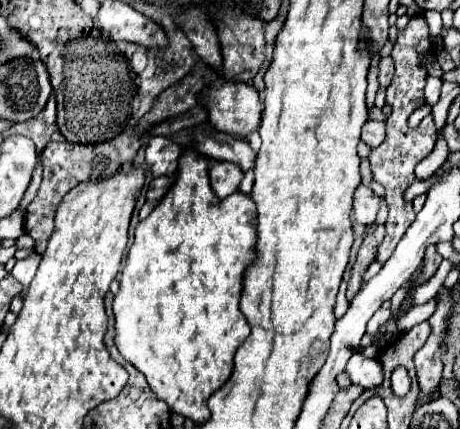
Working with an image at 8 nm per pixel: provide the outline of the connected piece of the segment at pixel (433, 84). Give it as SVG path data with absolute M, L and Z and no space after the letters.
M427 77L424 88L424 97L427 104L429 104L429 99L439 99L442 84L443 81L441 81L441 78Z

